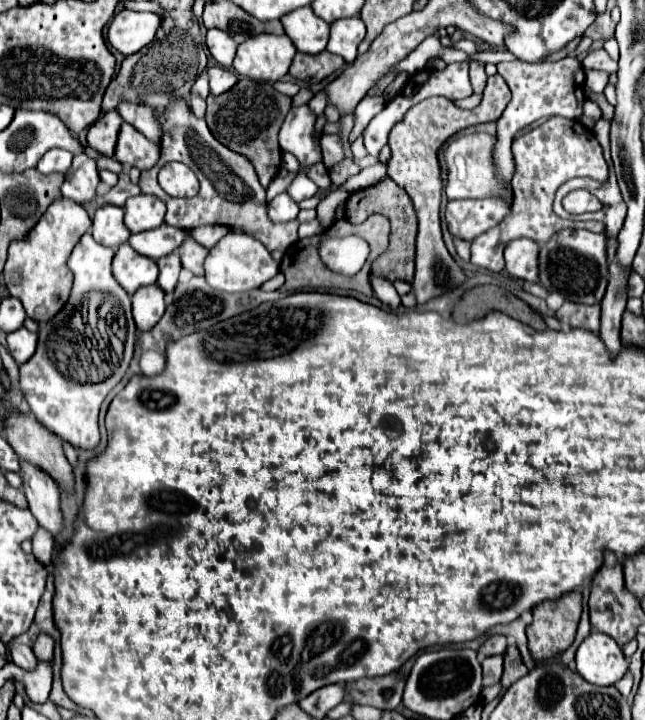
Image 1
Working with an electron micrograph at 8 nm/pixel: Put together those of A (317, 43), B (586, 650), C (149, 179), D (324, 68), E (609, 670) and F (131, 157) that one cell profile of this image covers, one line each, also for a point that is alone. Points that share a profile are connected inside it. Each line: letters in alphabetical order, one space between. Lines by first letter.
A
B E
C
D
F

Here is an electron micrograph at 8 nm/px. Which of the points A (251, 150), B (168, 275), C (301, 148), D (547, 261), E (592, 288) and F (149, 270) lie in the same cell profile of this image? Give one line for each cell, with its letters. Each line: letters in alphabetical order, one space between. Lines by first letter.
A
B
C
D E
F

